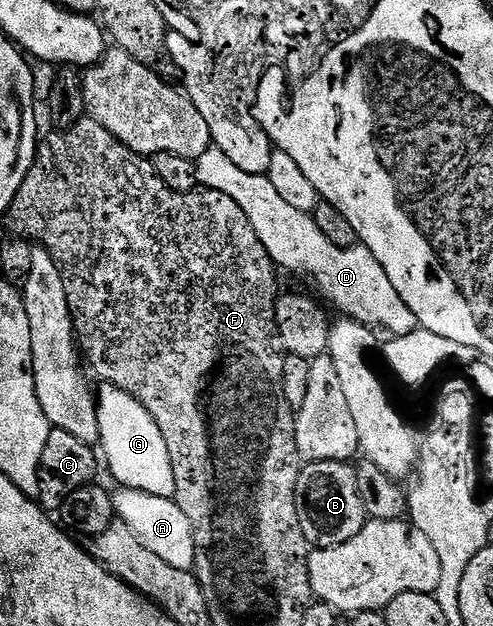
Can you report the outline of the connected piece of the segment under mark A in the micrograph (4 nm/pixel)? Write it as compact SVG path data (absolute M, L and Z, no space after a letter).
M122 488L114 494L114 509L117 517L124 524L128 524L132 532L136 532L144 548L156 552L156 556L160 556L160 560L164 560L167 564L172 564L172 568L193 571L196 544L192 524L188 524L188 516L180 512L173 498L161 498L148 492Z

